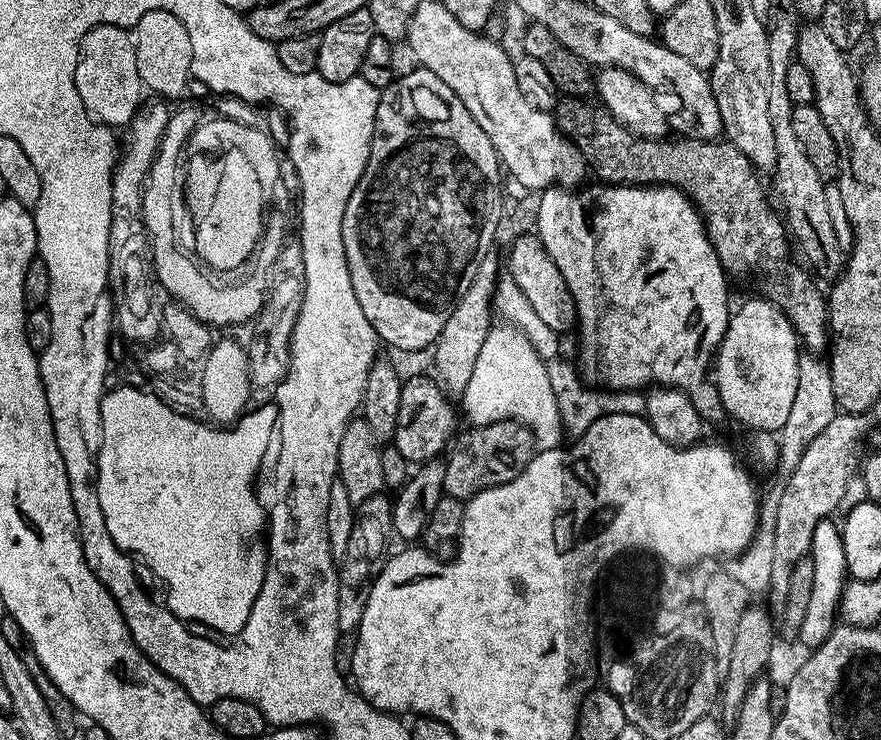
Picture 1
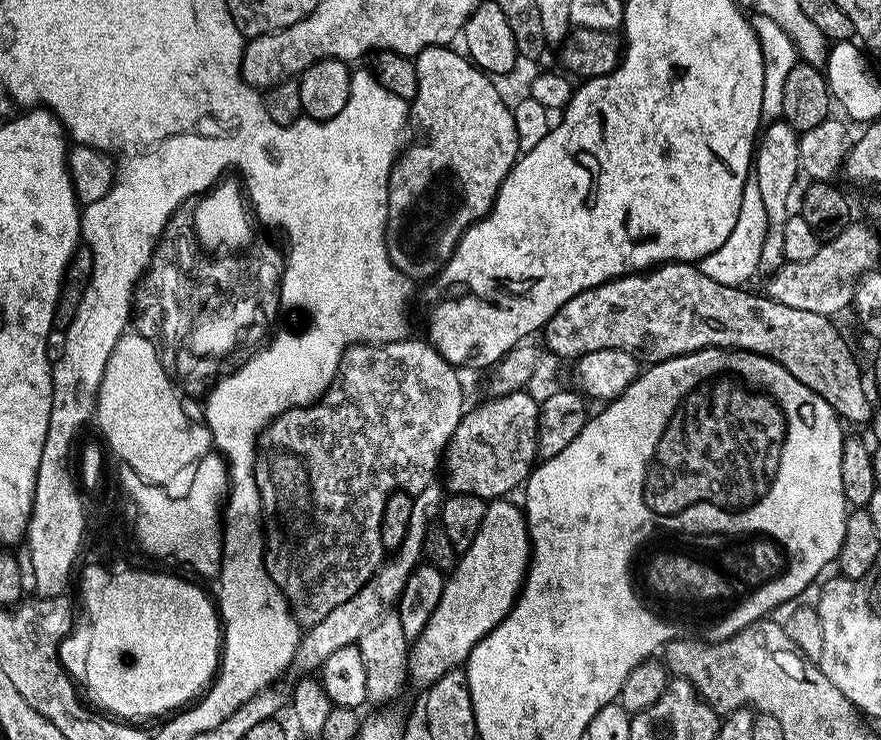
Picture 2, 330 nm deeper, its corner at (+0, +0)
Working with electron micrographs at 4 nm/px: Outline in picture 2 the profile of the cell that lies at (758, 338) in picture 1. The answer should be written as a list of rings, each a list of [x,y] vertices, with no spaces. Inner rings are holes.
[[[783,118],[771,121],[760,134],[754,153],[754,183],[758,186],[759,193],[762,194],[762,204],[766,206],[768,219],[766,242],[762,242],[762,258],[759,266],[759,271],[764,272],[765,277],[772,276],[786,262],[782,230],[790,215],[788,203],[792,200],[796,179],[801,179],[801,176],[800,133],[793,130]]]

